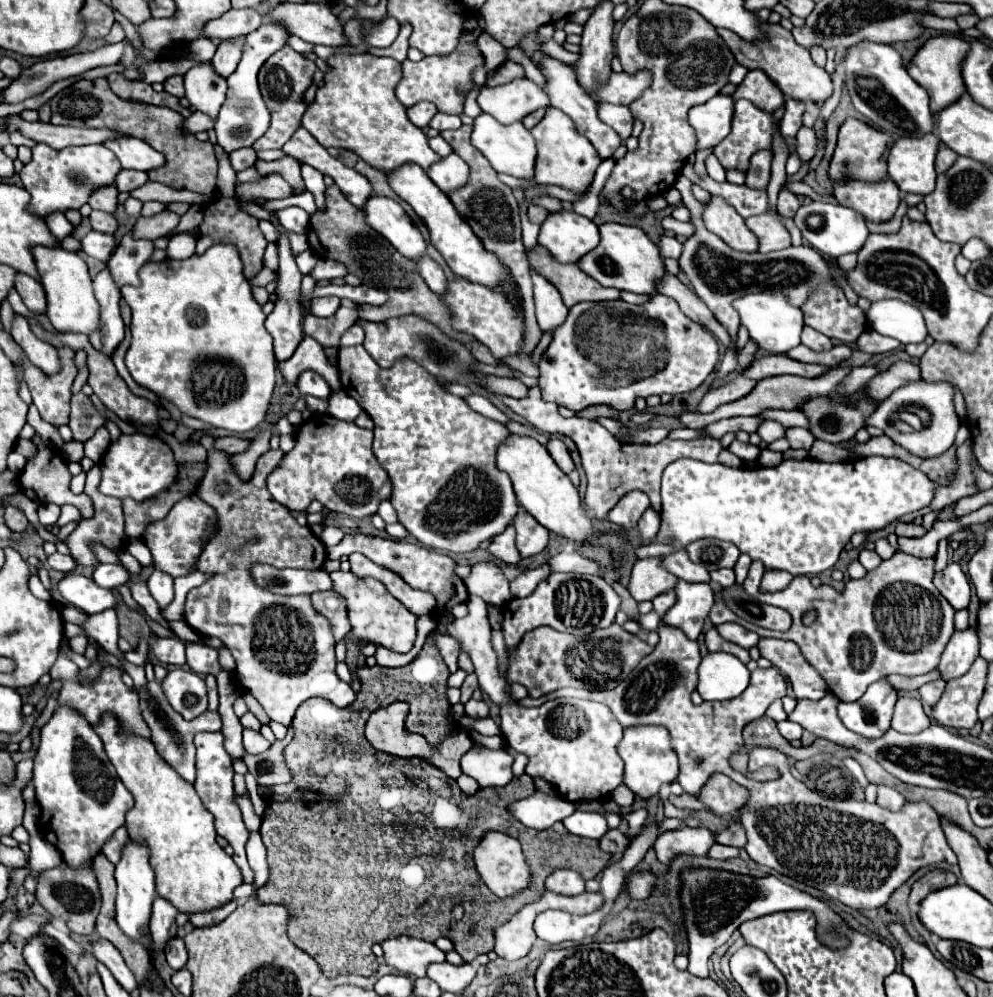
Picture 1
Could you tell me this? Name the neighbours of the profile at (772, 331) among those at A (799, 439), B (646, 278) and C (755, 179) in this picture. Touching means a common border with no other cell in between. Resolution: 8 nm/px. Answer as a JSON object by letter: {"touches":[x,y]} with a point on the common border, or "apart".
{"A":"apart","B":"apart","C":"apart"}

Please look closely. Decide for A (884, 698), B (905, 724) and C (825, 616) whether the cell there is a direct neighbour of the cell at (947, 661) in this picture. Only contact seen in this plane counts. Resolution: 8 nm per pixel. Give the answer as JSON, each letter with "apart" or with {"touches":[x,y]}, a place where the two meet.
{"A":"apart","B":"apart","C":{"touches":[944,649]}}

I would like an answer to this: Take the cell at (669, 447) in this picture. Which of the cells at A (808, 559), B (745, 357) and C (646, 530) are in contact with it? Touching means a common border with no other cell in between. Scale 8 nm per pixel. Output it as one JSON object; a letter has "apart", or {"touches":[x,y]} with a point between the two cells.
{"A":{"touches":[671,463]},"B":"apart","C":{"touches":[655,510]}}

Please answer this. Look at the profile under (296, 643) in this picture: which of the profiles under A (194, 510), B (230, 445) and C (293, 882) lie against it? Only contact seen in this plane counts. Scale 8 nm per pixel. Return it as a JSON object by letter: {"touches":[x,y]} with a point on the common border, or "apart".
{"A":{"touches":[212,507]},"B":{"touches":[219,450]},"C":{"touches":[328,701]}}

